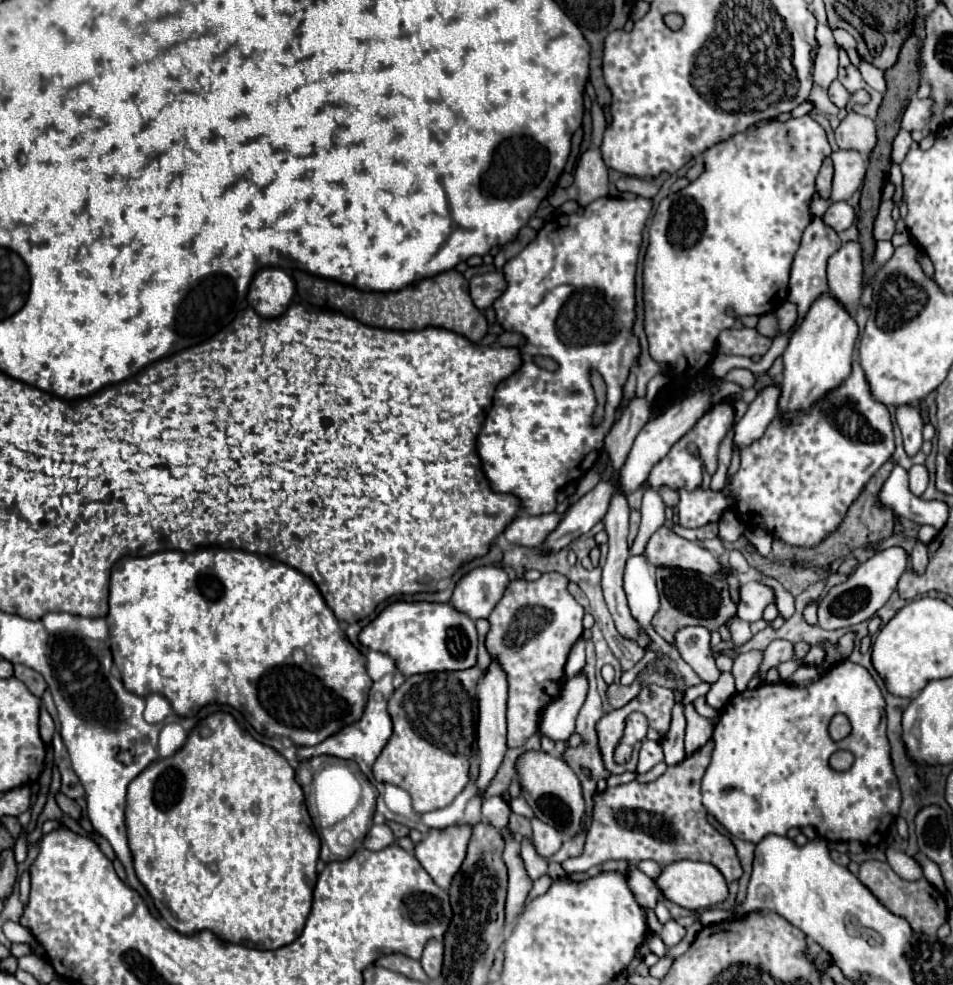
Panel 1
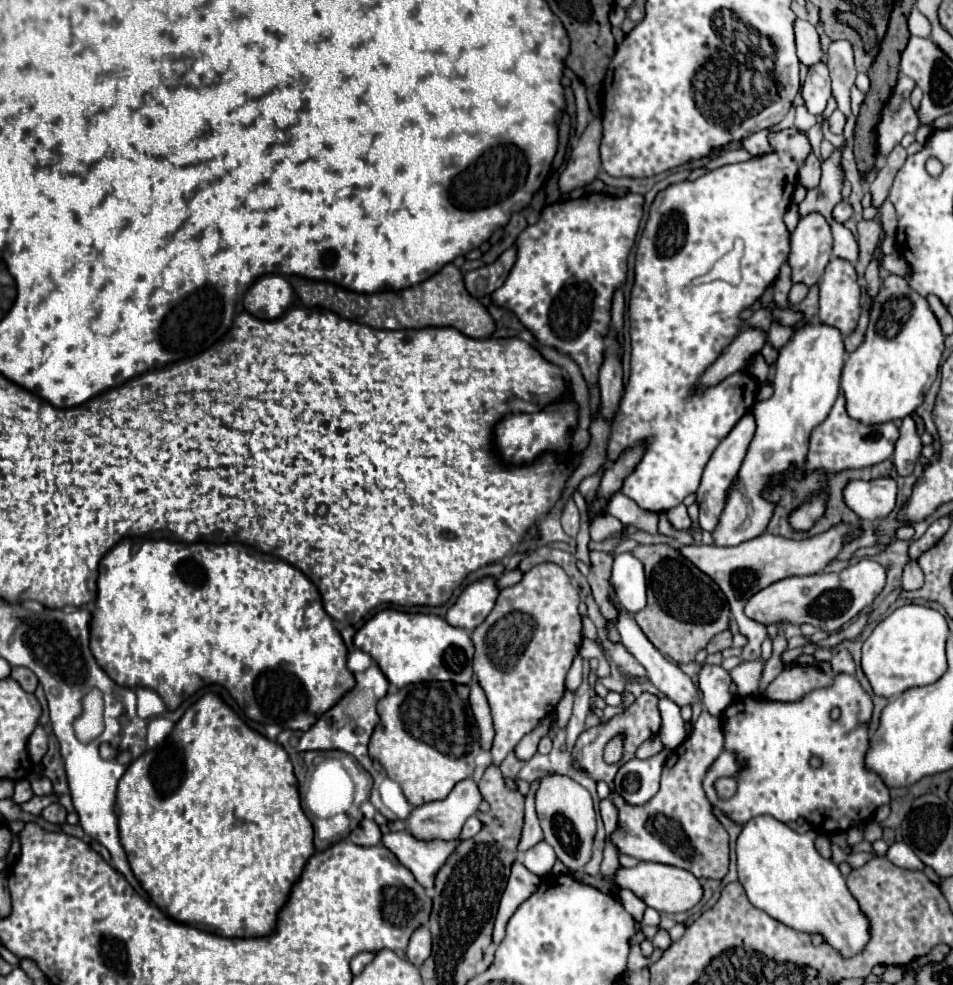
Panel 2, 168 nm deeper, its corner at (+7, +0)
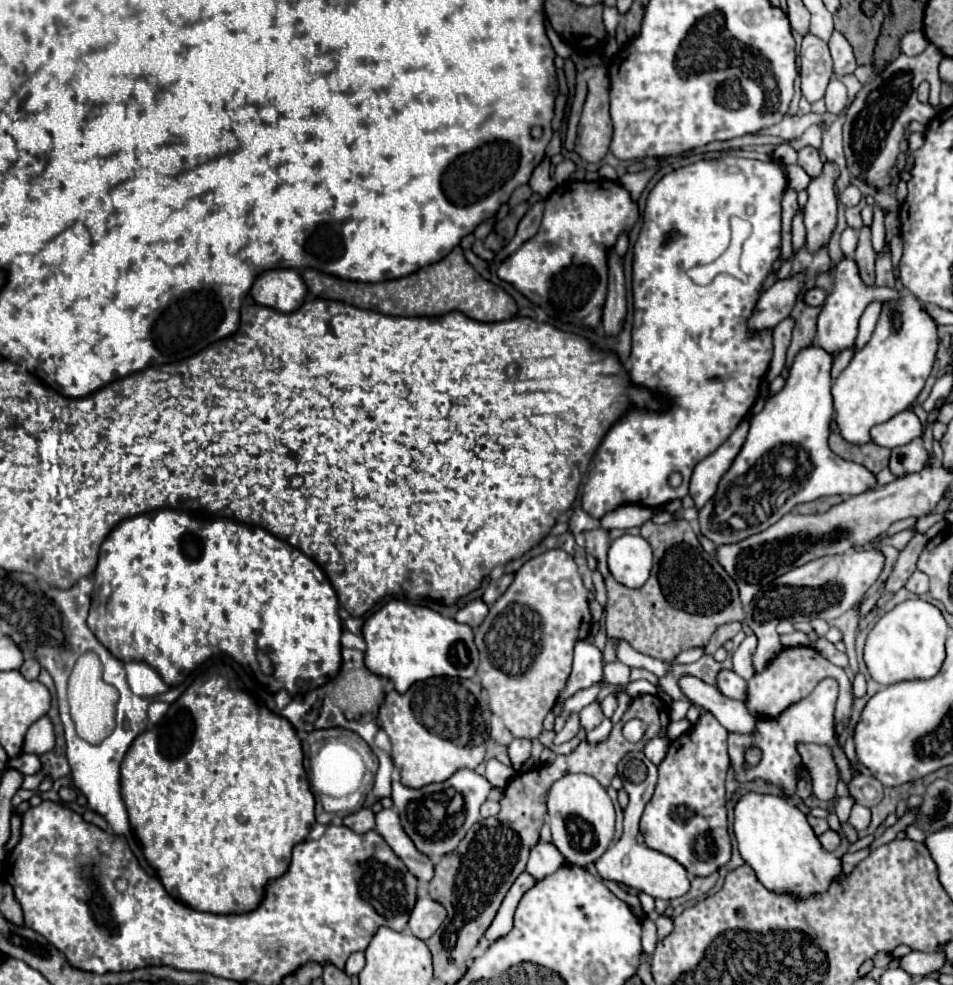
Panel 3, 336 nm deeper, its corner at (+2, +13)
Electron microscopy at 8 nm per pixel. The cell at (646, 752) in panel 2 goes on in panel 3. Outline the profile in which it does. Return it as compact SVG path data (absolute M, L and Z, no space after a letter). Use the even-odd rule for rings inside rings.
M651 738L647 744L645 744L645 756L653 762L653 764L659 764L663 758L665 758L665 752L667 752L667 746L669 746L669 740L667 738Z

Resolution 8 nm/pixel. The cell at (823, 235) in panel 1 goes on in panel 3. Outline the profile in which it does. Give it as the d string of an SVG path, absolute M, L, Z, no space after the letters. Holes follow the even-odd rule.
M825 162L825 170L821 172L821 176L813 178L813 182L807 188L809 200L805 204L805 228L807 228L807 250L811 254L815 254L819 248L829 244L833 230L837 226L837 198L835 198L835 190L833 190L837 176L839 176L837 166L831 162Z

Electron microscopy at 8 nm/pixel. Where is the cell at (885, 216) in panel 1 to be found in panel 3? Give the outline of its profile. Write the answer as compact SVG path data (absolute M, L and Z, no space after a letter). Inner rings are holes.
M863 226L859 230L859 244L857 244L857 252L855 252L853 260L859 266L859 274L861 274L863 282L869 286L873 286L873 282L875 282L875 272L873 272L875 258L877 258L877 254L871 248L871 228Z

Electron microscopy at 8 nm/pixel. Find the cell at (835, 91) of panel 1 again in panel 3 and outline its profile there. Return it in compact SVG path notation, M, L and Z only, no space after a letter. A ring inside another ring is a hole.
M807 34L801 46L801 90L809 102L825 96L827 84L833 76L833 60L825 42Z

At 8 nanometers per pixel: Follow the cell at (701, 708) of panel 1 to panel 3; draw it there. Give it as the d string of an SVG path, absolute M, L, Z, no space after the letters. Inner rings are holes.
M674 701L671 705L671 710L669 709L669 717L671 721L679 721L685 718L691 703L688 701ZM671 711L671 713L670 713Z

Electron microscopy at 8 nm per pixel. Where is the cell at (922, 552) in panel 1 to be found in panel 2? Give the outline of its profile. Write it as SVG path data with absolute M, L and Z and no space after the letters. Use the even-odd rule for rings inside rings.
M910 561L904 567L904 575L902 575L902 589L904 591L916 591L924 585L924 573L920 571L916 561Z

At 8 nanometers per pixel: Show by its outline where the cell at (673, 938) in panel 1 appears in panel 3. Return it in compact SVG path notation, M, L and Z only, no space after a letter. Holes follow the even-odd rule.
M659 916L659 918L655 920L655 924L657 924L657 934L659 934L661 940L663 940L665 936L669 936L671 930L673 930L673 920L667 918L667 916Z

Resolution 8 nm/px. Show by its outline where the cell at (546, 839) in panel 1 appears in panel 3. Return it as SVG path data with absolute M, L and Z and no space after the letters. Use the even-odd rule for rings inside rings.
M537 842L537 846L531 848L527 870L537 880L543 880L545 876L553 874L557 868L561 868L565 862L563 854L553 846L553 842Z

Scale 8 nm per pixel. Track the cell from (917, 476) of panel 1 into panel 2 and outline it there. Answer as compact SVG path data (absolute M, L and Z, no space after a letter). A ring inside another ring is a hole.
M906 417L900 427L900 439L896 441L896 451L894 451L894 467L900 477L906 477L914 471L914 465L922 453L922 441L916 433L916 424L912 417Z

